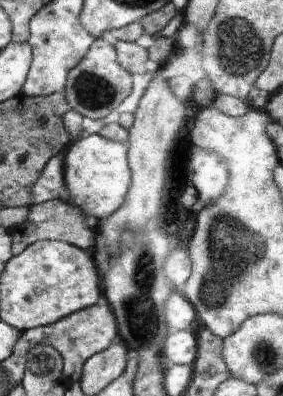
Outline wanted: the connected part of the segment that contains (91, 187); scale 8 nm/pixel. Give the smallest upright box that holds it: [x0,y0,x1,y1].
[64,134,131,219]

